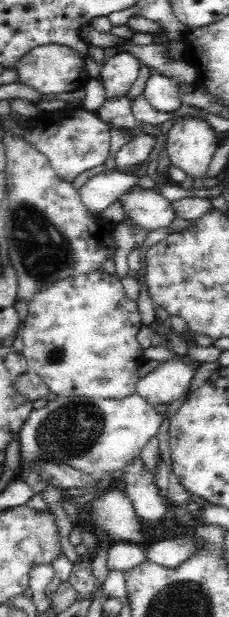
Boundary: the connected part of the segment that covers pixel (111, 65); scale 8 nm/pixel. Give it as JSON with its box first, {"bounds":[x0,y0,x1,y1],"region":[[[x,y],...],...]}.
{"bounds":[100,52,140,99],"region":[[[129,52],[108,54],[100,77],[107,89],[107,99],[129,93],[139,76],[139,65],[140,60]]]}

